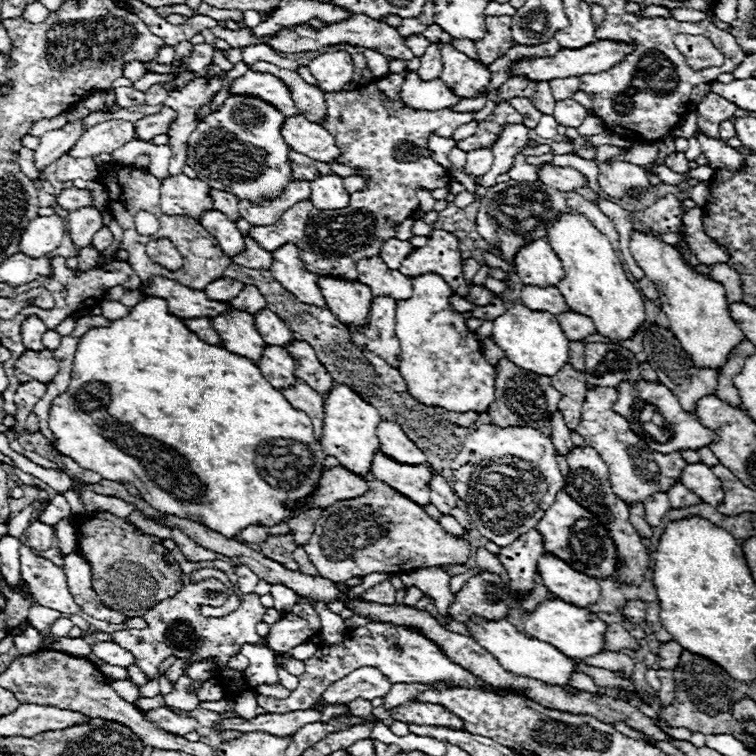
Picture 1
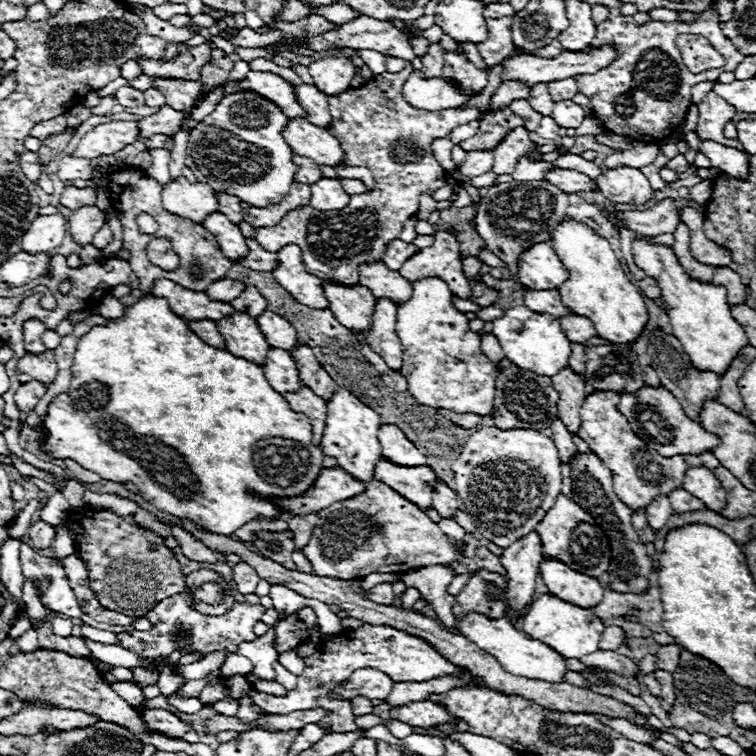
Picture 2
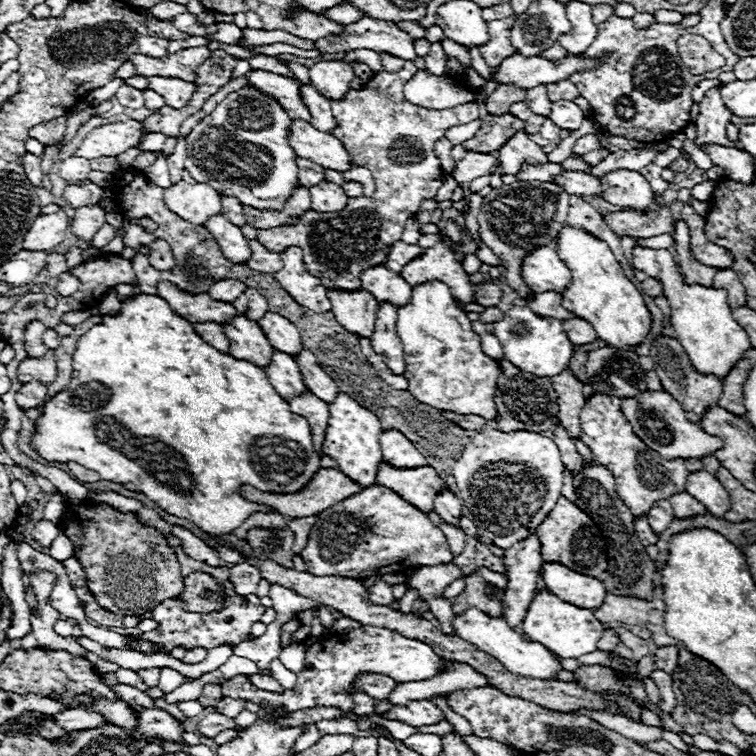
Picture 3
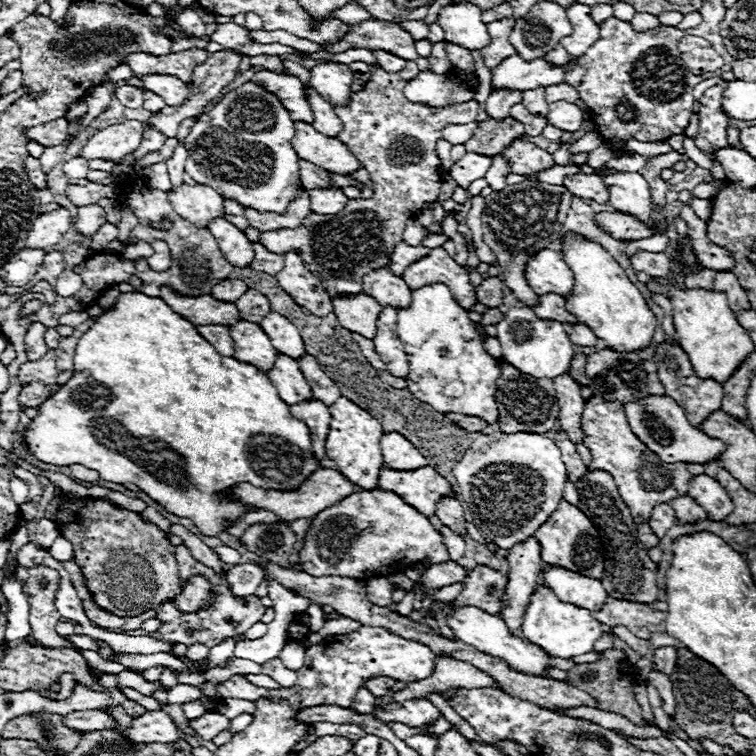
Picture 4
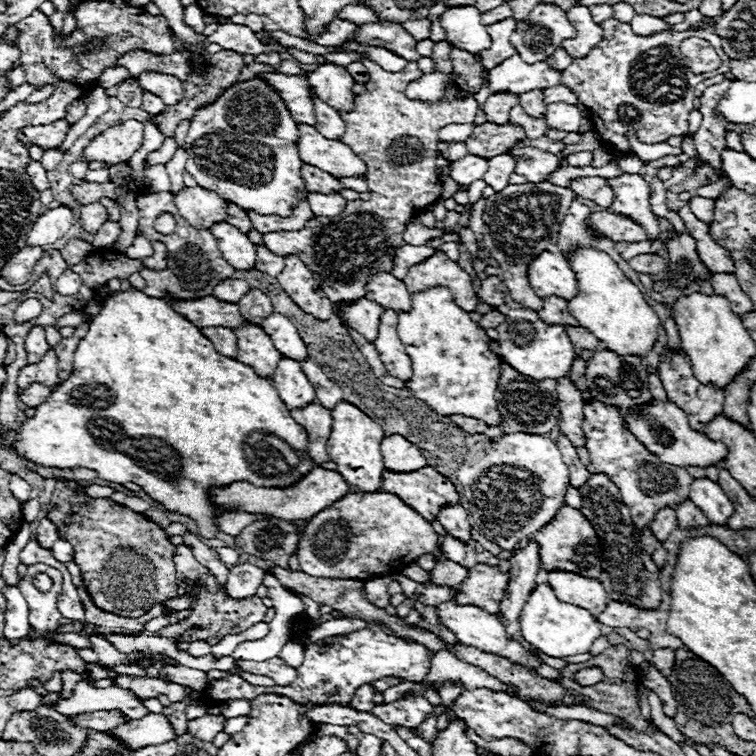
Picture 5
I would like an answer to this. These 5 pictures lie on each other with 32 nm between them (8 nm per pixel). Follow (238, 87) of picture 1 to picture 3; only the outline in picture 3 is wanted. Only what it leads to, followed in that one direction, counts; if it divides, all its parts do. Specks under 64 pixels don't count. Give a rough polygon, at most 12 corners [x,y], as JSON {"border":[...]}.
{"border":[[252,70],[248,84],[272,96],[290,118],[310,120],[294,80]]}

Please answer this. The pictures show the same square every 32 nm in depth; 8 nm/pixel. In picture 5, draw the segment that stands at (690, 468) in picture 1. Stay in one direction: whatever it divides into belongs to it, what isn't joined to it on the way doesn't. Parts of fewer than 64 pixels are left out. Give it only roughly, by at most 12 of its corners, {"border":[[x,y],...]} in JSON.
{"border":[[694,478],[688,496],[714,524],[726,526],[732,500],[710,478]]}

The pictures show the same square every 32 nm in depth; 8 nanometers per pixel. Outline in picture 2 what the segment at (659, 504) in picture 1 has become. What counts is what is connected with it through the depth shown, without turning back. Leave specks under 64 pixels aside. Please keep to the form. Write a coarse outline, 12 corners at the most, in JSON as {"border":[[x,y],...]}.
{"border":[[656,496],[646,506],[646,520],[660,530],[672,506],[668,496]]}

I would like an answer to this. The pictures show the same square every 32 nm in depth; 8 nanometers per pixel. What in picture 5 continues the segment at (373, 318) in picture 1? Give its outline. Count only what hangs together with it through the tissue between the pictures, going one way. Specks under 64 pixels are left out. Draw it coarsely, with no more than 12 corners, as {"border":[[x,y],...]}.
{"border":[[384,310],[376,350],[390,374],[404,382],[412,366],[396,334],[396,312]]}

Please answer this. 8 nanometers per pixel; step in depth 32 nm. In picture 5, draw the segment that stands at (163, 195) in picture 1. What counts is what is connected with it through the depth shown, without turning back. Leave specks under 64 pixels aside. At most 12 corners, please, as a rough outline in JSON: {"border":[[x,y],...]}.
{"border":[[202,186],[174,194],[180,216],[194,228],[226,220],[224,200]]}

